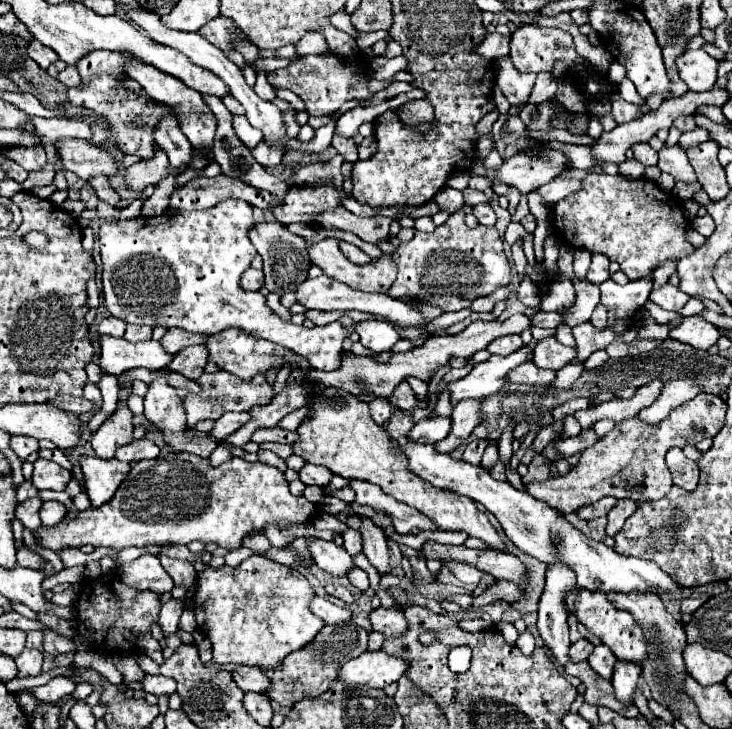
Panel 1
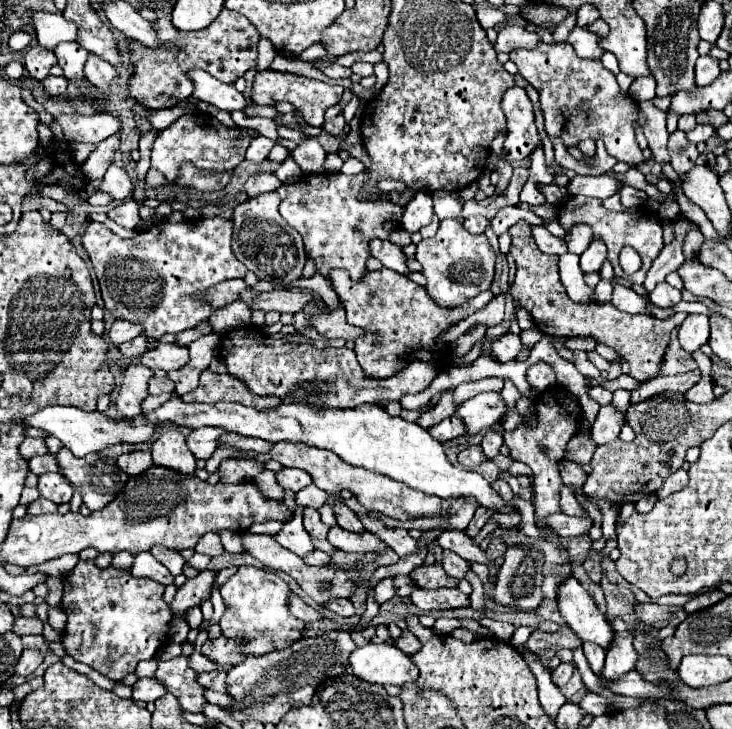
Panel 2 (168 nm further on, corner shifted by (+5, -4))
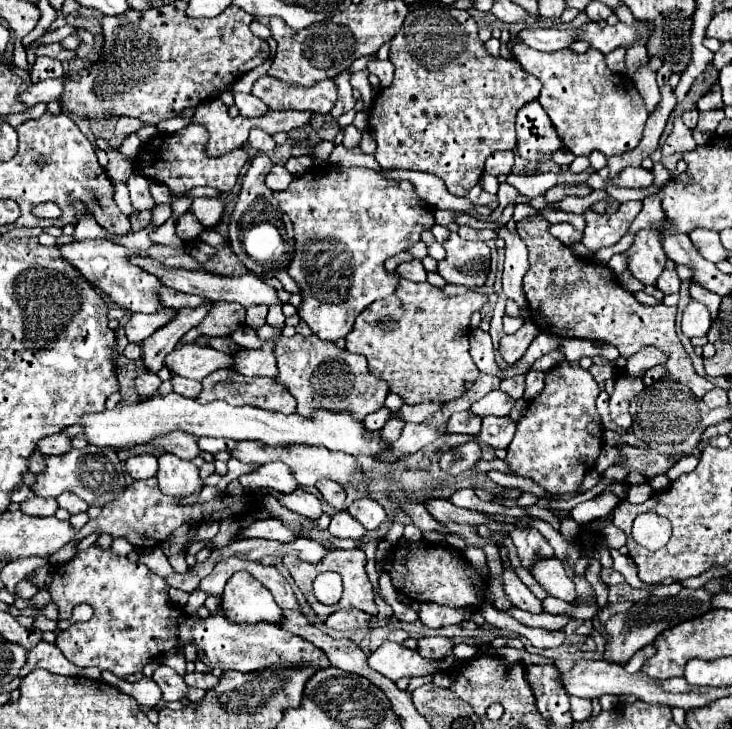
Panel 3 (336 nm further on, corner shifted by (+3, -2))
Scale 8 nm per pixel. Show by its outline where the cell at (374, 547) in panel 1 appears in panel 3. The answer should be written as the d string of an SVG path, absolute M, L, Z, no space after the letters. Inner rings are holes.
M319 480L317 482L317 488L319 492L323 494L323 500L327 504L331 504L335 510L343 510L343 502L345 502L345 490L337 484L337 482L331 482L331 480Z

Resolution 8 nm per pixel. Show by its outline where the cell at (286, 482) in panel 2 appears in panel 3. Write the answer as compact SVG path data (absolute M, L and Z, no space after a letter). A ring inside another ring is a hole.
M281 462L263 464L259 470L241 476L239 482L243 488L247 488L251 492L255 492L257 488L273 488L283 494L291 494L297 488L301 488L299 482L295 482L295 478L291 478L291 470L287 470L287 466L283 466Z

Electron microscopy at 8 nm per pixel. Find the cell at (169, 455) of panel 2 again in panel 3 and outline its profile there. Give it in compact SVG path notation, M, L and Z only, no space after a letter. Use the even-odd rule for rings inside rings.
M161 454L157 460L157 480L163 494L189 496L201 490L203 482L199 478L199 468L191 460L183 460L175 454Z

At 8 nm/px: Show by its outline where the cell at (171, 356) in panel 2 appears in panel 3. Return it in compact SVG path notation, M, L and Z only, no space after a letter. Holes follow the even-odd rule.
M179 344L171 354L167 354L165 366L183 378L203 380L213 370L233 368L233 358L211 346Z

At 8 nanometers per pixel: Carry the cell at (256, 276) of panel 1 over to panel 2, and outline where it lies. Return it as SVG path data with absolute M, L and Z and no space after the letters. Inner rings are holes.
M227 280L227 282L215 284L211 290L207 290L205 298L209 298L211 308L221 308L221 306L237 300L237 296L243 288L247 288L247 284L243 280Z

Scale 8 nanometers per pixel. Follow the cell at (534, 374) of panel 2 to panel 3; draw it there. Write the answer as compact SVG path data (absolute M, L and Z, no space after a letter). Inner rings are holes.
M529 372L525 378L525 400L533 400L541 390L543 390L543 382L545 382L545 374L543 372Z

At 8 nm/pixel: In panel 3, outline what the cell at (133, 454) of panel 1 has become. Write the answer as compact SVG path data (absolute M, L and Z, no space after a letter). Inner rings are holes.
M135 454L127 458L127 472L131 478L153 478L157 474L157 458L153 454Z

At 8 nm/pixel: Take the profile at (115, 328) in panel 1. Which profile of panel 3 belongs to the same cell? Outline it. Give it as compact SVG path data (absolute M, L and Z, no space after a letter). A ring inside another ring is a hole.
M161 310L157 314L131 314L131 318L125 324L125 336L129 342L143 342L147 336L151 336L157 328L165 326L177 312L175 310Z

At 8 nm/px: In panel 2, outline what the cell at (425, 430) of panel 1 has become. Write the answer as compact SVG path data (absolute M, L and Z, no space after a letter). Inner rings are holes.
M455 412L453 416L445 418L441 424L433 426L433 428L429 430L429 434L431 434L435 440L439 440L439 442L447 442L447 440L453 440L453 438L457 438L457 436L465 436L465 424L463 424L461 416Z

